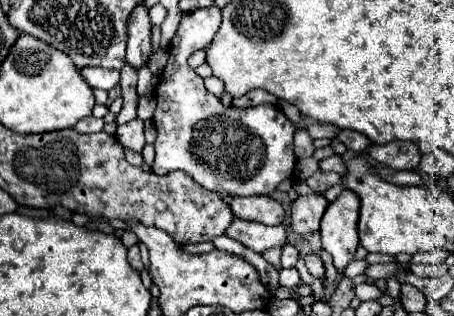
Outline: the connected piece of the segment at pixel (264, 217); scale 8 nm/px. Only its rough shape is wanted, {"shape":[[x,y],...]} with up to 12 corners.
{"shape":[[268,195],[232,197],[238,219],[284,223],[284,209]]}

